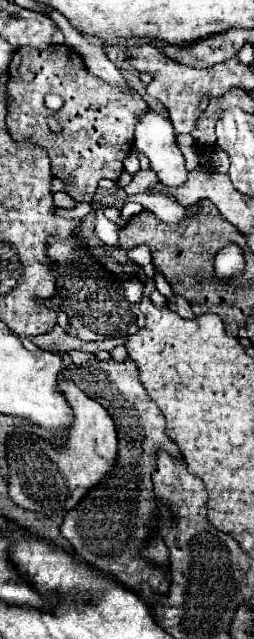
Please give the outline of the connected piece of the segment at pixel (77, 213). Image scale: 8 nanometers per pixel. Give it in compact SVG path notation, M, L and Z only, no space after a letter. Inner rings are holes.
M88 203L78 204L73 209L57 208L55 213L67 219L82 219L92 210L92 206Z

